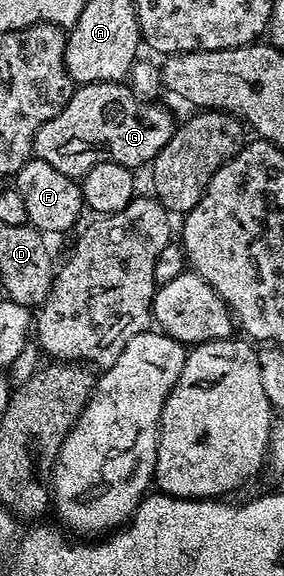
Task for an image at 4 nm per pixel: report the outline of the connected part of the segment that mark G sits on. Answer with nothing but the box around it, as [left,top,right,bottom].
[33,81,176,179]

